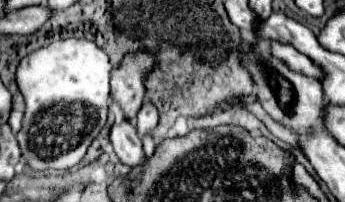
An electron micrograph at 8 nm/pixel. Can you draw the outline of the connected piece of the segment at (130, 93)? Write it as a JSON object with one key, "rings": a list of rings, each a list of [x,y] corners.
{"rings":[[[148,52],[128,54],[120,66],[116,66],[110,74],[112,84],[112,98],[120,104],[124,116],[134,120],[146,94],[146,76],[154,70],[156,56]]]}

